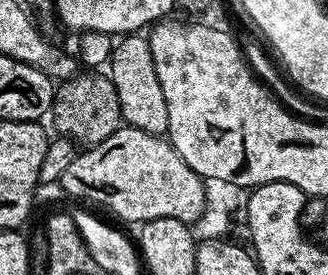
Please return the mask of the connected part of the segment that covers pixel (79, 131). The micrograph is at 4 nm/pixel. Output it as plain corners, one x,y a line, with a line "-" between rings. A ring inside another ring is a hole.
79,72
74,78
60,81
55,86
49,114
55,117
55,126
64,134
62,137
83,148
101,144
121,126
117,88
113,88
110,77
103,72

